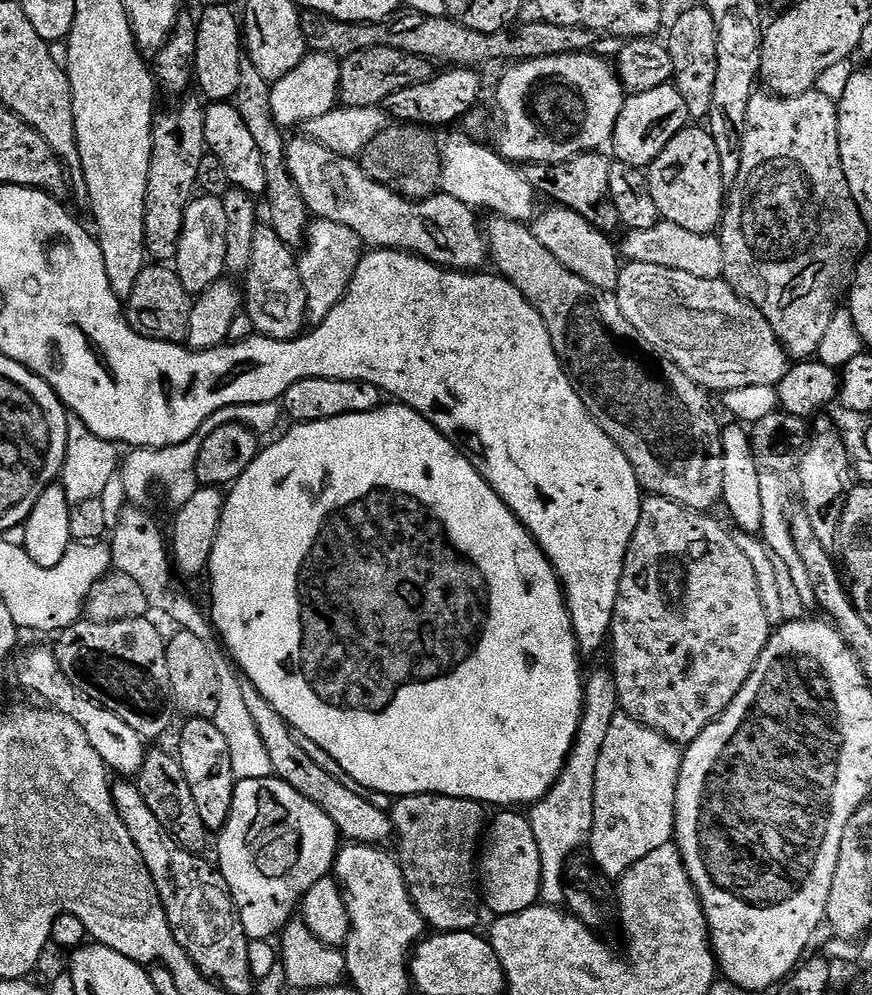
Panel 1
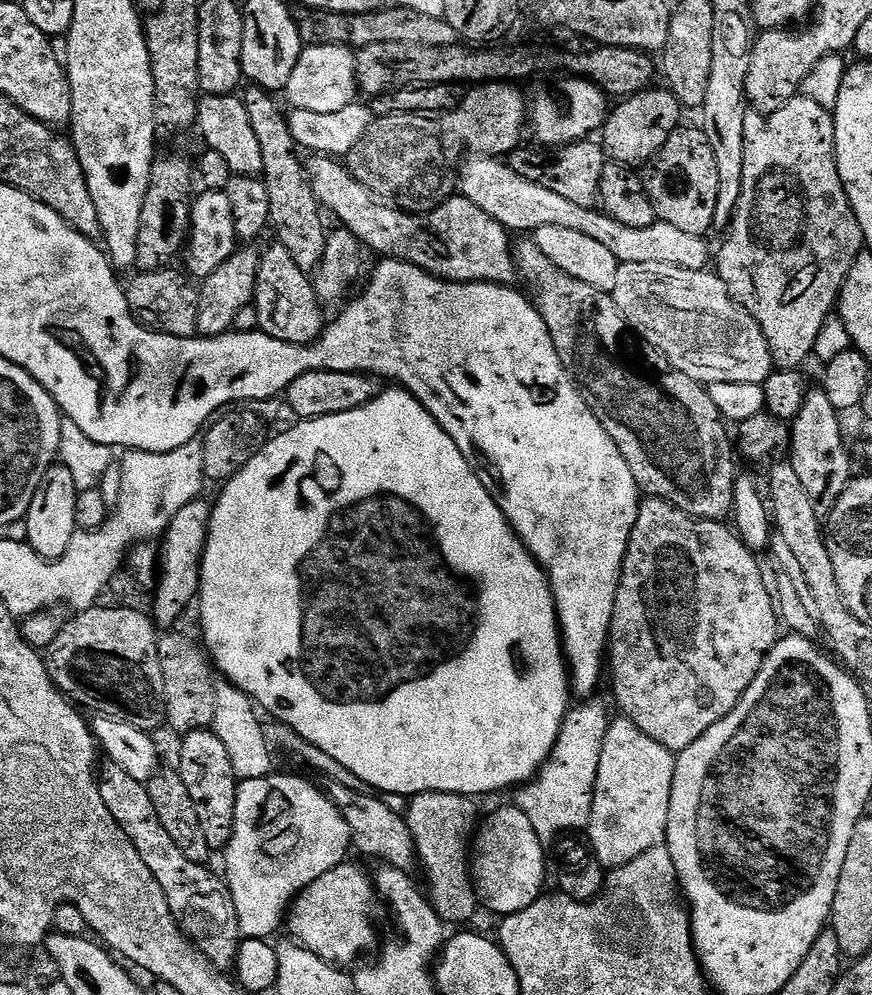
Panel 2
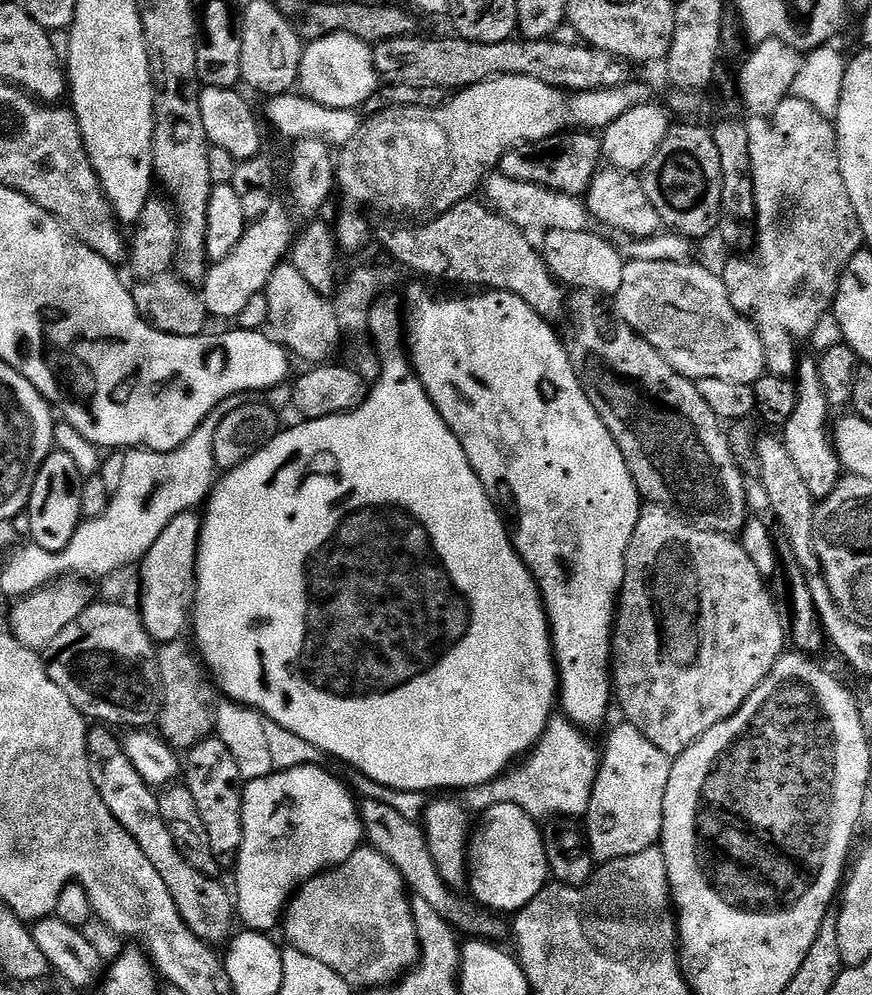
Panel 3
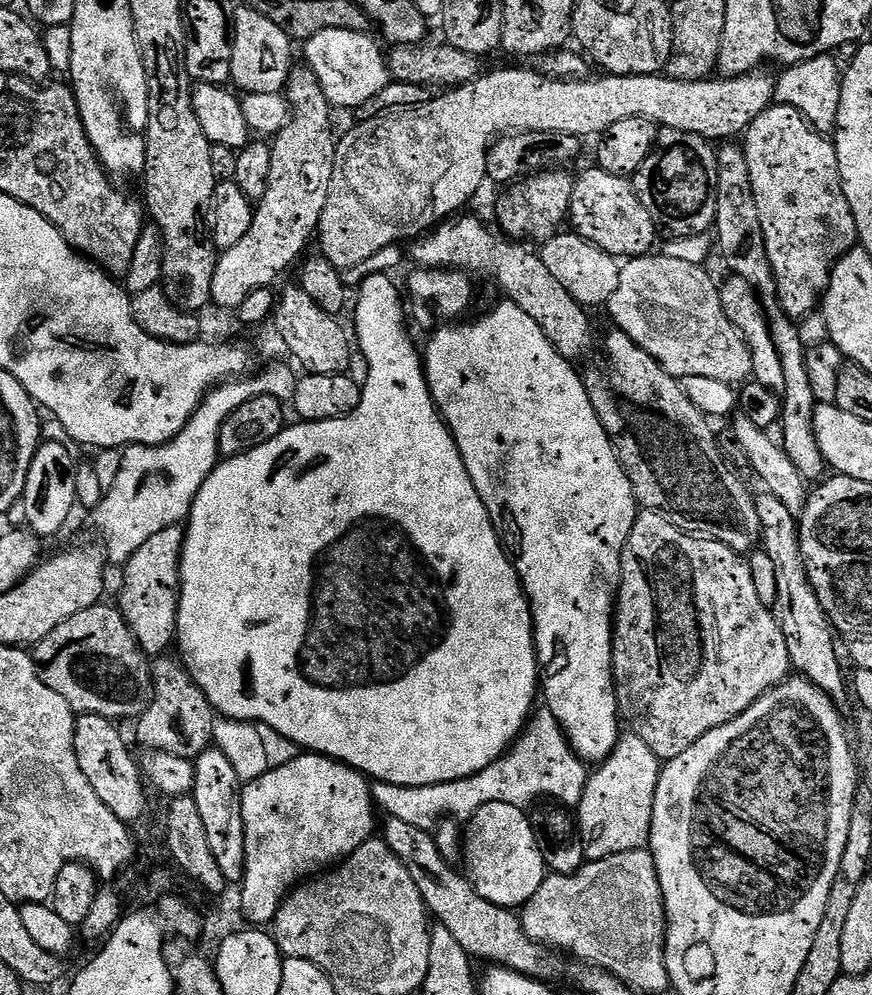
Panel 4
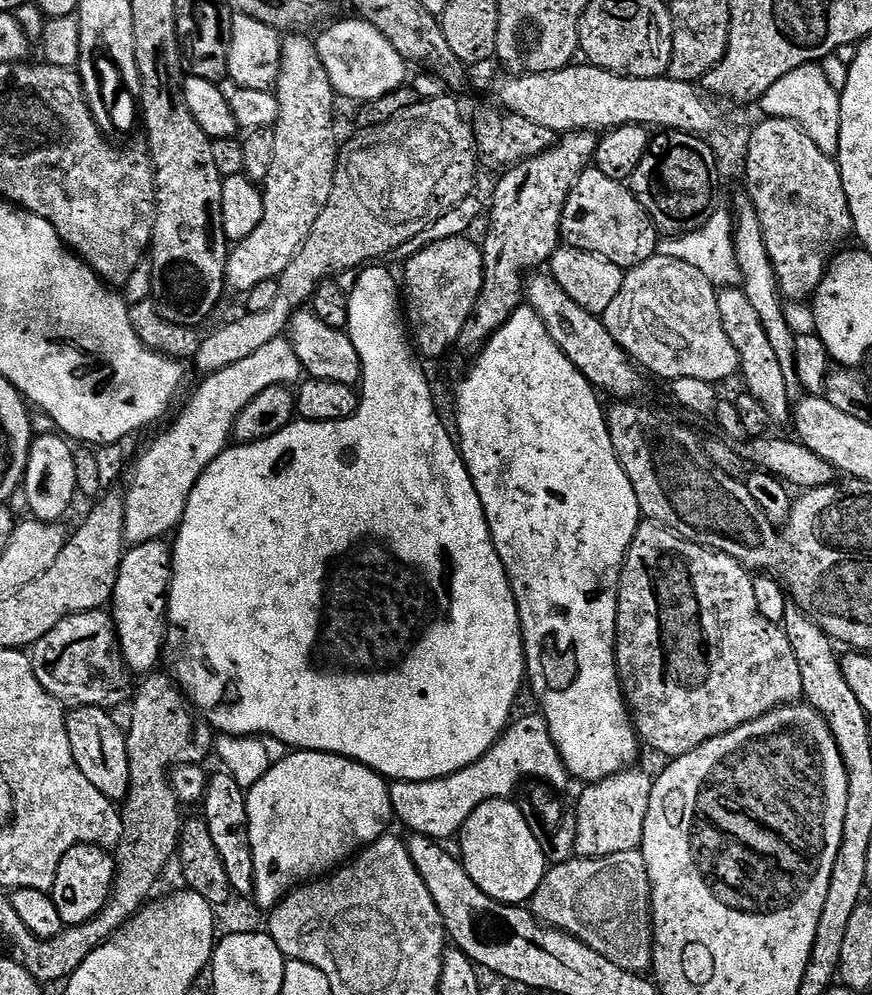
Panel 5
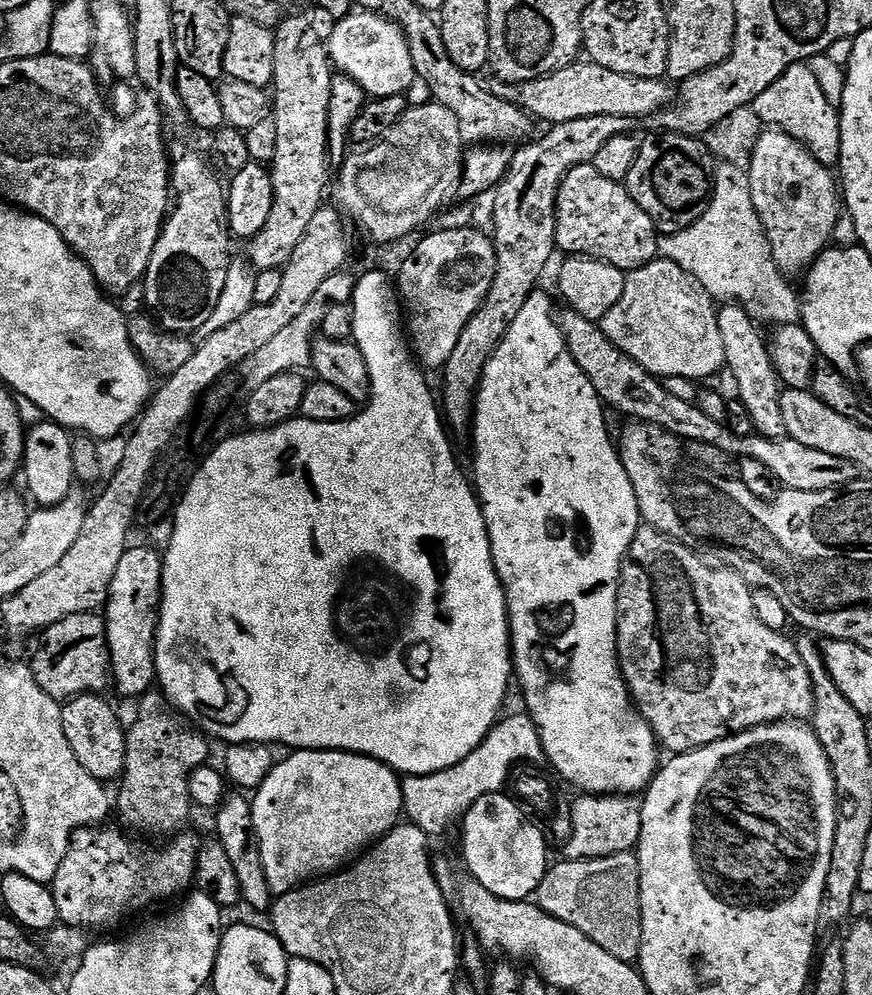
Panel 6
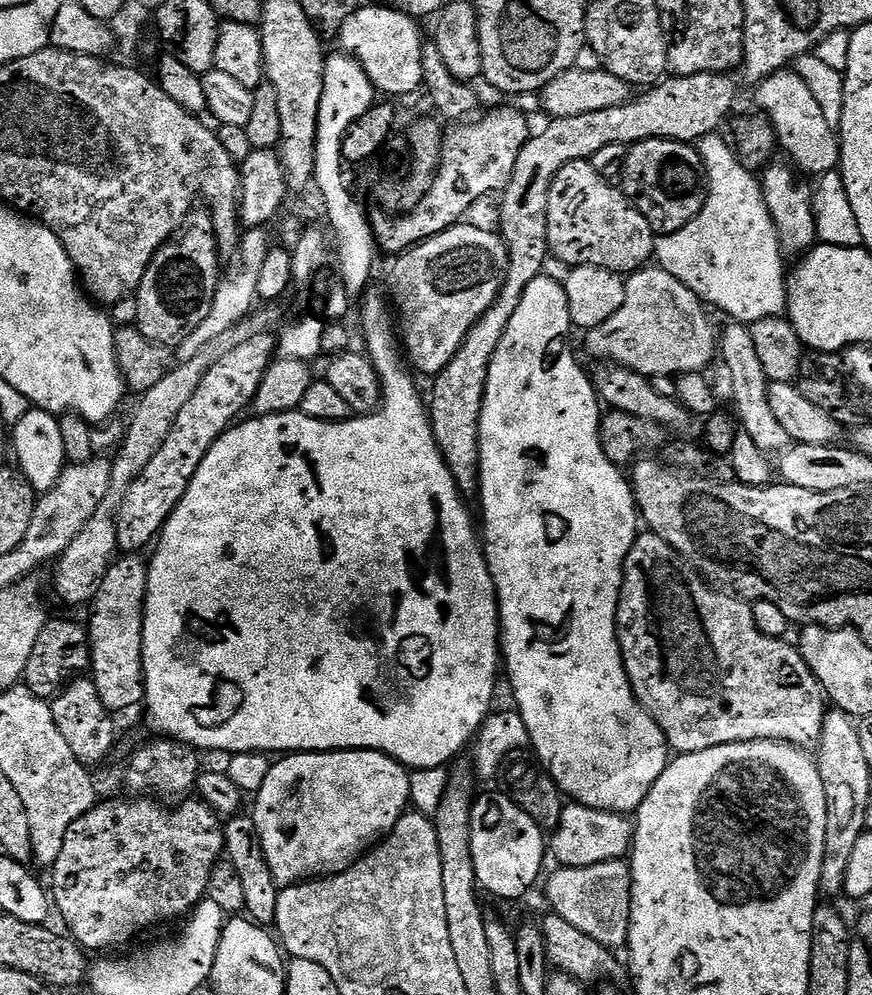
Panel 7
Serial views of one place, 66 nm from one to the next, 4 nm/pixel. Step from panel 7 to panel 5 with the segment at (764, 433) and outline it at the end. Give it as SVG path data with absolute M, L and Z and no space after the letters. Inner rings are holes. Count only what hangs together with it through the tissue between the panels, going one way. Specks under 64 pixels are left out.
M725 287L718 295L718 314L722 314L722 327L726 330L726 338L734 342L734 350L740 355L739 379L744 379L746 392L761 404L765 417L773 424L784 424L793 419L794 400L788 395L786 377L782 375L782 366L778 366L778 354L770 346L770 338L766 338L766 330L762 330L762 322L758 314L754 314L754 306L750 306L750 298L746 298L743 287Z

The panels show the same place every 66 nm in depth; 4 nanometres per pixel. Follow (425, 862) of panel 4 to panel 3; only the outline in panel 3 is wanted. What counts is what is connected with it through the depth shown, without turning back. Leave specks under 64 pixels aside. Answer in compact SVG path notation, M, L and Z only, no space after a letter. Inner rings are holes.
M364 800L359 805L360 821L364 823L364 839L374 850L382 853L393 866L398 870L398 874L402 874L405 885L410 889L411 895L417 900L427 902L429 906L434 906L434 910L438 910L438 914L442 914L442 918L448 921L457 933L467 935L472 938L483 938L485 941L496 942L499 936L505 935L506 928L500 925L501 917L493 914L491 911L485 910L477 906L471 899L463 900L460 894L449 888L444 883L444 879L438 874L438 866L434 866L434 858L428 849L428 839L424 836L423 827L417 821L410 818L402 818L402 814L398 814L398 810L385 806L383 802L374 802L373 800Z

